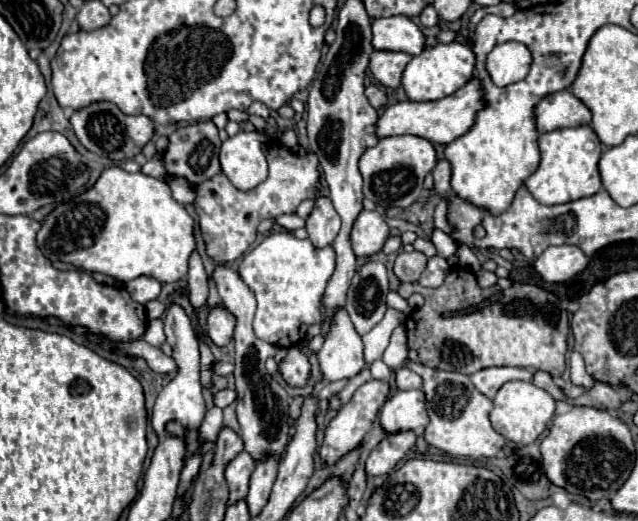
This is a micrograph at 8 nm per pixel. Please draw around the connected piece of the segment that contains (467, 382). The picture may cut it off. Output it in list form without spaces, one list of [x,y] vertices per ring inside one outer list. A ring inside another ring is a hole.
[[[403,325],[395,327],[389,347],[383,353],[383,361],[393,369],[407,367],[423,377],[423,393],[427,397],[427,409],[429,409],[429,425],[425,429],[425,441],[453,457],[495,457],[503,445],[505,437],[499,435],[491,423],[489,423],[489,411],[493,409],[493,401],[479,393],[471,379],[461,373],[449,373],[449,371],[439,371],[431,369],[423,363],[413,363],[407,357],[409,347],[407,347],[407,331]]]

